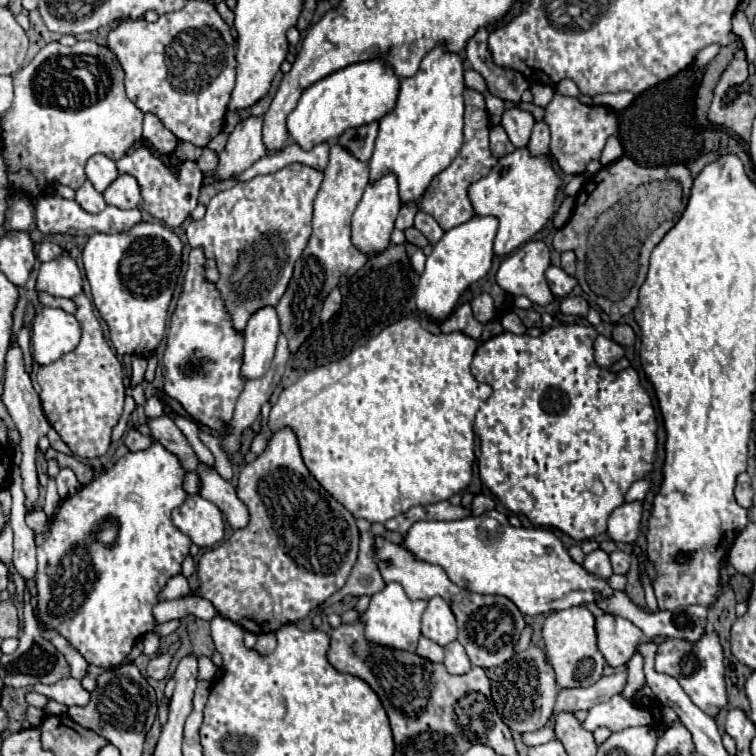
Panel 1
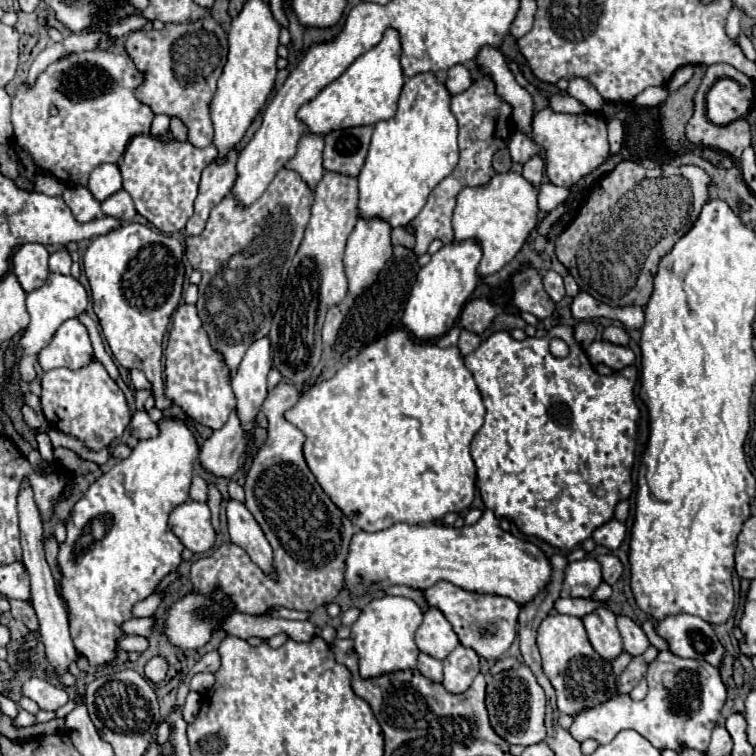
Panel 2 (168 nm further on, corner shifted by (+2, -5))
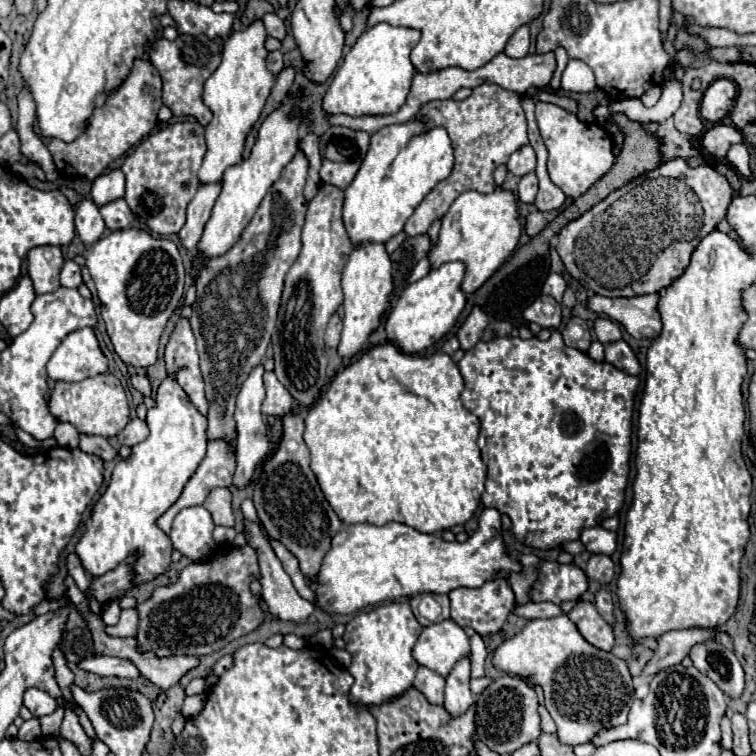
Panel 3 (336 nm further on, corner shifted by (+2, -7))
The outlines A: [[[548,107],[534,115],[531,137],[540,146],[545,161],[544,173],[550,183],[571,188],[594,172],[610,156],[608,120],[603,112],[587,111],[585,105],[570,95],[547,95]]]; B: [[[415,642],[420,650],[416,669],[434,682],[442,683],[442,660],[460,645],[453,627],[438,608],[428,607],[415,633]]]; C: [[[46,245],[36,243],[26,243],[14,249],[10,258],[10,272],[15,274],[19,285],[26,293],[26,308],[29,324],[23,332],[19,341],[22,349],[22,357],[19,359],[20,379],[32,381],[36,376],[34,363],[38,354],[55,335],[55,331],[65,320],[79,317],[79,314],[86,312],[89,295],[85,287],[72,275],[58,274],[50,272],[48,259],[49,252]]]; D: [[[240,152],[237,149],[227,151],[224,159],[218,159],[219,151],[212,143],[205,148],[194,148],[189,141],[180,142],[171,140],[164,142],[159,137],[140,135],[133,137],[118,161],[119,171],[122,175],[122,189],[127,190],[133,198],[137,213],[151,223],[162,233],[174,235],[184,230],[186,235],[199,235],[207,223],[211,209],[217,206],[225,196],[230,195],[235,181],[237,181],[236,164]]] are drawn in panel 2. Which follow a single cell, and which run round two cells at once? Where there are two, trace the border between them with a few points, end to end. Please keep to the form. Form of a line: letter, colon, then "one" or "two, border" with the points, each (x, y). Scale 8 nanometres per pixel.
A: two, border (548, 107), (560, 112), (577, 113), (586, 111)
B: two, border (420, 652), (424, 651), (441, 661)
C: two, border (50, 272), (40, 285), (26, 293)
D: two, border (217, 159), (214, 158), (201, 172), (193, 212), (184, 229)

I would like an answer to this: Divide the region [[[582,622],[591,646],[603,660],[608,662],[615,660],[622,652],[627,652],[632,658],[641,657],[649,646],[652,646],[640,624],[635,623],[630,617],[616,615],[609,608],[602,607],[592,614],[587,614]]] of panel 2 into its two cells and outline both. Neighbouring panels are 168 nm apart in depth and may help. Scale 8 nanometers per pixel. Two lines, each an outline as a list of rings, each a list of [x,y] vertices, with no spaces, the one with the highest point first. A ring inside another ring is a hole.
[[[602,607],[582,619],[587,637],[595,652],[612,662],[624,652],[623,637],[617,628],[617,615]]]
[[[617,615],[617,628],[623,637],[624,652],[632,658],[641,657],[652,646],[641,625],[630,617]]]

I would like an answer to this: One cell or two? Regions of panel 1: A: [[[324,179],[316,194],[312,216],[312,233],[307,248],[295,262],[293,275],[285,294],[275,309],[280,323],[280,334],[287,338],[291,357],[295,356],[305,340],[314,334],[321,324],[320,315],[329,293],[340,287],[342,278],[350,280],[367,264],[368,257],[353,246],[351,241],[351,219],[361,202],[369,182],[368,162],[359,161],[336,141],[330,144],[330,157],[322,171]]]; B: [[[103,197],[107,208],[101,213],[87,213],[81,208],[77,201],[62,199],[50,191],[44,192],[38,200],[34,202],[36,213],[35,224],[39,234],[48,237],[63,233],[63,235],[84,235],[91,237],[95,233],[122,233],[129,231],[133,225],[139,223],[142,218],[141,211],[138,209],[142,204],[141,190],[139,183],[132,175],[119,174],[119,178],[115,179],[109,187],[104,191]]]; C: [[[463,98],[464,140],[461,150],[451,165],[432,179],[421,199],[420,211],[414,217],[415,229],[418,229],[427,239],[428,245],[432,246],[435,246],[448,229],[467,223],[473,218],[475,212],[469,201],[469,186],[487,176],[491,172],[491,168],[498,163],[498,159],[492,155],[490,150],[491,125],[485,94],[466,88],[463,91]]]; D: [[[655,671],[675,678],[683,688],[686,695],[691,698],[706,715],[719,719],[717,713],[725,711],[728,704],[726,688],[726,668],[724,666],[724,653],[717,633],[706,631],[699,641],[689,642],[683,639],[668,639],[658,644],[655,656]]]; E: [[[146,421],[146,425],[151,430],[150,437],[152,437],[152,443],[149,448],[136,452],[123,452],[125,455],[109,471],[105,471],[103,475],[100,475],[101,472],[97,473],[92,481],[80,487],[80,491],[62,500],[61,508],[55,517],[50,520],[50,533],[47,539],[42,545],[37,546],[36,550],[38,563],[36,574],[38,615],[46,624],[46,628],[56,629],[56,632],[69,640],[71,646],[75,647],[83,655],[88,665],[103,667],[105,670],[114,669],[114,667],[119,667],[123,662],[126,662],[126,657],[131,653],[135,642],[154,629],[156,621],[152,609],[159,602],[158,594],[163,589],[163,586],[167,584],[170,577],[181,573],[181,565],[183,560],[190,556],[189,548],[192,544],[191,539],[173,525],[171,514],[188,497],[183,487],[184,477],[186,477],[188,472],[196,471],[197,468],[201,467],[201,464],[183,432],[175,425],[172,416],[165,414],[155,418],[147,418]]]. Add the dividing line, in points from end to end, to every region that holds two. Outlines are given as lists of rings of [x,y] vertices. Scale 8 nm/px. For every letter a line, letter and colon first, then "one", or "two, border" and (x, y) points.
A: one
B: two, border (107, 205), (112, 204), (125, 209), (137, 208)
C: two, border (420, 210), (426, 212), (444, 231)
D: one
E: two, border (152, 440), (158, 440), (170, 450), (187, 472)

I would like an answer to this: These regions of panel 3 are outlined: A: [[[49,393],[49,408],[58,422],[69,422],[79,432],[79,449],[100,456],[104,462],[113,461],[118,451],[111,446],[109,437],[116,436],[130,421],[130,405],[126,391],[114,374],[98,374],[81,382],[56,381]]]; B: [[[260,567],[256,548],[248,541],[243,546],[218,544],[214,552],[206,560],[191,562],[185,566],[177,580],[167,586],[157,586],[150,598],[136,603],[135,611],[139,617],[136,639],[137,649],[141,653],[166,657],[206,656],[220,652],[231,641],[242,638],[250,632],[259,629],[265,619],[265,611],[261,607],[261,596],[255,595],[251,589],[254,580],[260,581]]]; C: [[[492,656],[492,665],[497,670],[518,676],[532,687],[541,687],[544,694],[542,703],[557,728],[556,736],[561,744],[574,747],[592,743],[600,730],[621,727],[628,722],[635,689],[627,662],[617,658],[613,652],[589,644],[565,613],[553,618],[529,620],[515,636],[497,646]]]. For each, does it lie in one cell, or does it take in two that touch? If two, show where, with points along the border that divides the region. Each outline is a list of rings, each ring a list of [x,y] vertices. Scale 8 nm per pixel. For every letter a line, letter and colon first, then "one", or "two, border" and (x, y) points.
A: two, border (79, 433), (100, 435), (107, 439)
B: one
C: one

